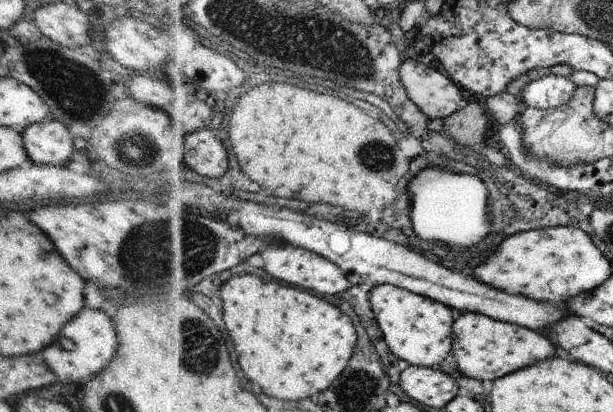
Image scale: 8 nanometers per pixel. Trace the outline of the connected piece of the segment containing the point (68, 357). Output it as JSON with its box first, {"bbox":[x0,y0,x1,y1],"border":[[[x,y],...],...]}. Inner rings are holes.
{"bbox":[42,308,118,384],"border":[[[83,308],[72,322],[68,322],[68,326],[64,326],[64,334],[60,332],[56,342],[42,352],[44,360],[48,362],[48,368],[56,374],[60,382],[68,384],[79,380],[90,380],[112,362],[118,348],[118,336],[110,315],[108,309]],[[62,336],[64,336],[64,342],[62,342]]]}

